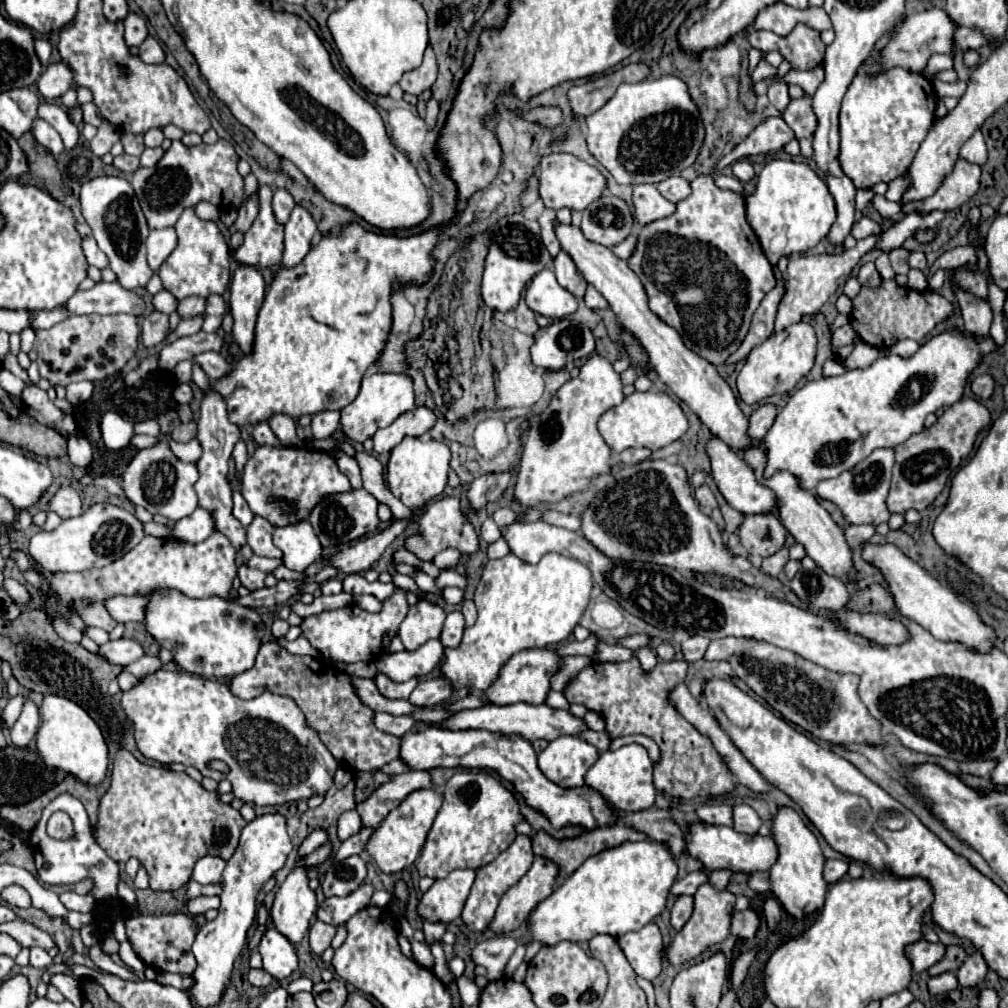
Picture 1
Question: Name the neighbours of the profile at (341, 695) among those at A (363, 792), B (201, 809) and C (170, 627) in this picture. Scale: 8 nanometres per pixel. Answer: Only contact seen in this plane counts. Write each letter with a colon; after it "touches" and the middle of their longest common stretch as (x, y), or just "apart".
A: touches (367, 771)
B: apart
C: touches (252, 667)

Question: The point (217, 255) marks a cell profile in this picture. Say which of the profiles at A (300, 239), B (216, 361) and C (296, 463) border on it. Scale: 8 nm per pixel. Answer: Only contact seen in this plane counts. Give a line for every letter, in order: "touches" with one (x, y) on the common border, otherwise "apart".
A: apart
B: apart
C: apart

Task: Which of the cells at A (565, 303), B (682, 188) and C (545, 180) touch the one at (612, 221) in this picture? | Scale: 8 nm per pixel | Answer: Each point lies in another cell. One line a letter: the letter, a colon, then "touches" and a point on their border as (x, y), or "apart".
A: apart
B: apart
C: touches (593, 201)

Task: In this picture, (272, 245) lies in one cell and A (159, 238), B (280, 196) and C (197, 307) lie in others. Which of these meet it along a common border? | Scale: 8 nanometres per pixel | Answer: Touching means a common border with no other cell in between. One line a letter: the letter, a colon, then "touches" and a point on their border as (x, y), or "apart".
A: apart
B: touches (272, 210)
C: apart

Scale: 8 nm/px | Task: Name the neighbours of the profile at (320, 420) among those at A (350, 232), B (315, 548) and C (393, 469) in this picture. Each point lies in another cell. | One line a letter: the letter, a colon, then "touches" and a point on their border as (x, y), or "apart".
A: touches (324, 411)
B: apart
C: apart

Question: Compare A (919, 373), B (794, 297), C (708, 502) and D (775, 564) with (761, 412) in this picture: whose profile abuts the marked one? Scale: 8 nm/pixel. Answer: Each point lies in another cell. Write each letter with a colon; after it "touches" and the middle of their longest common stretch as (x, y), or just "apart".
A: touches (771, 424)
B: apart
C: apart
D: apart

